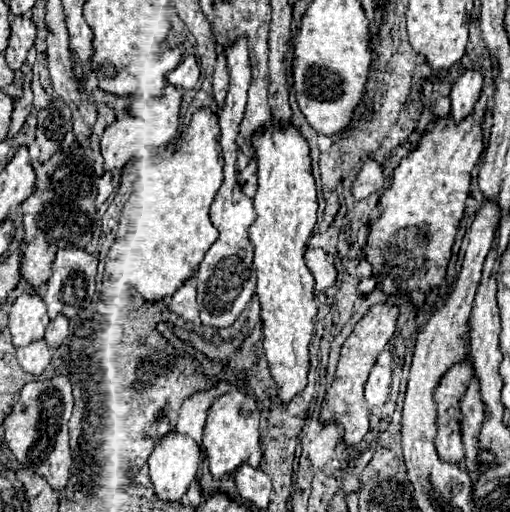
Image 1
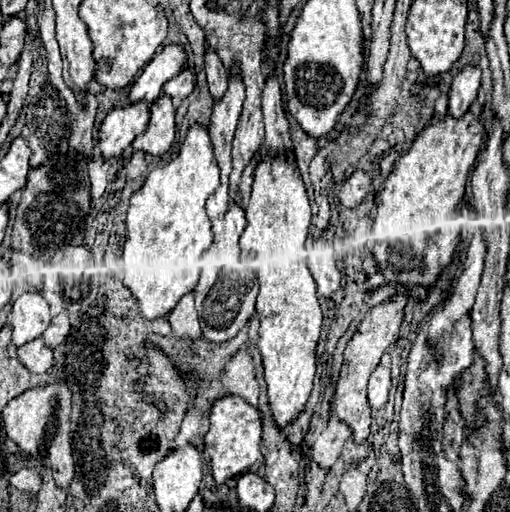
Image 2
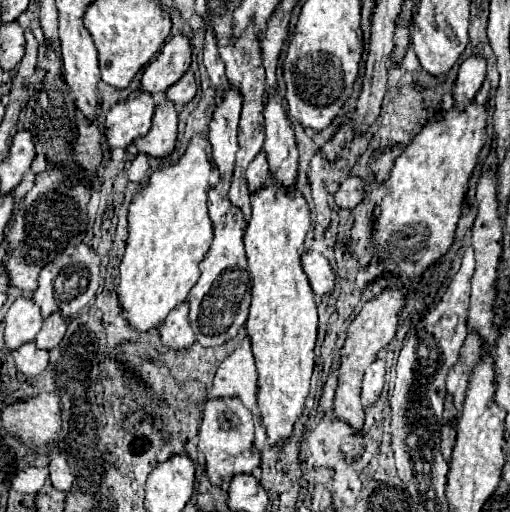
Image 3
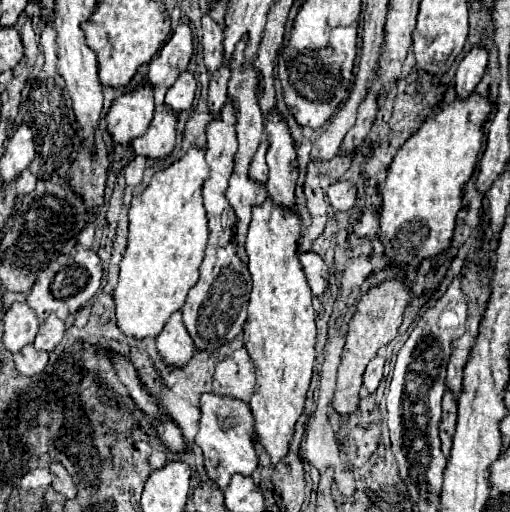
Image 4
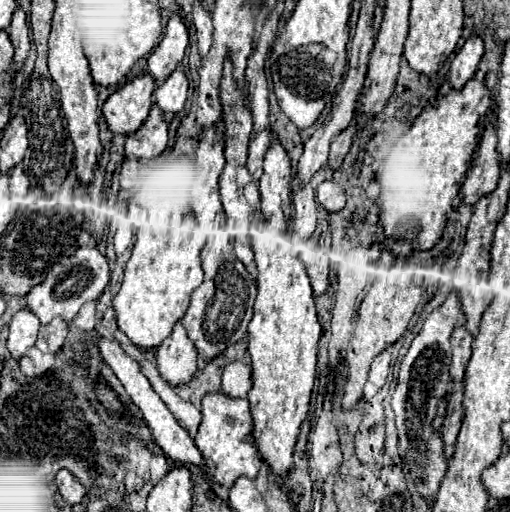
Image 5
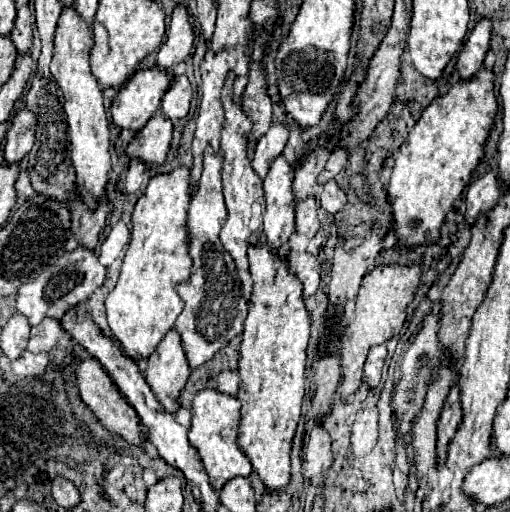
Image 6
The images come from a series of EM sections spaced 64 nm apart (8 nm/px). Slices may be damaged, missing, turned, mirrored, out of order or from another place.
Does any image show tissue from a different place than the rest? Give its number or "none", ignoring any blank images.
none

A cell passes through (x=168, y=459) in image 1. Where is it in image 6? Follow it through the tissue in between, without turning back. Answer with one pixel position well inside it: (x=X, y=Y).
(x=164, y=502)

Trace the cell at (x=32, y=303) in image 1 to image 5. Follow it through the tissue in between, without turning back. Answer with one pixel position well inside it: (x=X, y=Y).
(x=25, y=328)

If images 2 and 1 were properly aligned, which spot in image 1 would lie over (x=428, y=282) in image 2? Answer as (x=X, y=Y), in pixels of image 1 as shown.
(x=424, y=277)

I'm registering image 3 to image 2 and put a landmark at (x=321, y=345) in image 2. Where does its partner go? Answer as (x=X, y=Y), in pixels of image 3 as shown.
(x=317, y=345)

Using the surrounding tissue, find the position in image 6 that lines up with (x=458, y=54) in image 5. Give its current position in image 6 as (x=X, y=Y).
(x=464, y=55)

